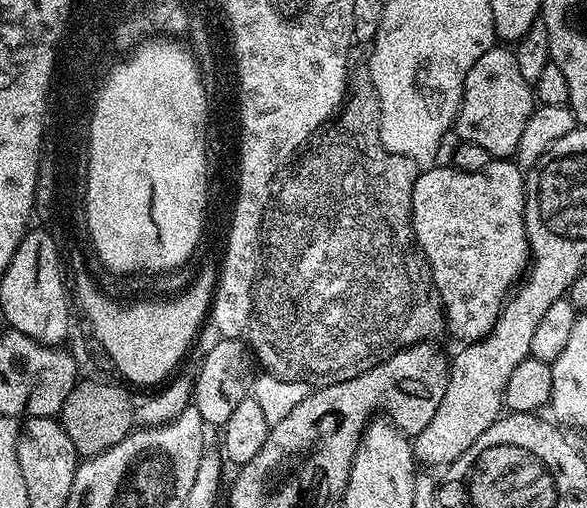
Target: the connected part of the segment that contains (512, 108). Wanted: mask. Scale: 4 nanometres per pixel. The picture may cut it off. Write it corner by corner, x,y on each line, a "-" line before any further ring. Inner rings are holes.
513,48
490,49
468,71
468,79
462,88
462,102
458,117
452,126
459,142
476,143
488,151
491,158
510,159
518,152
520,134
523,133
532,111
536,108
536,93
520,75

